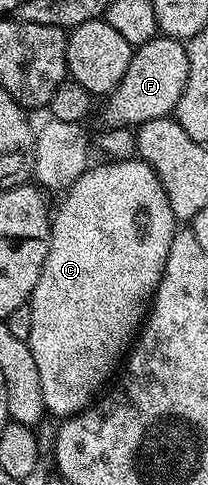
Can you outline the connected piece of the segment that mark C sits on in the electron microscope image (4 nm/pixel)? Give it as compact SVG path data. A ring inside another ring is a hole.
M134 156L127 160L102 161L102 166L90 165L87 170L68 190L64 191L62 200L51 214L49 224L49 251L47 260L43 264L43 272L39 276L39 284L35 284L33 296L27 305L31 310L31 332L28 344L31 352L35 356L35 368L39 368L39 380L43 384L43 404L50 415L54 414L57 420L72 418L74 414L81 413L98 397L101 385L112 376L118 373L123 359L128 355L143 323L151 309L153 295L157 292L157 285L161 282L161 277L167 264L167 256L171 252L171 240L179 229L179 220L171 212L171 200L167 200L167 192L163 192L163 184L159 176L149 163L141 161Z

